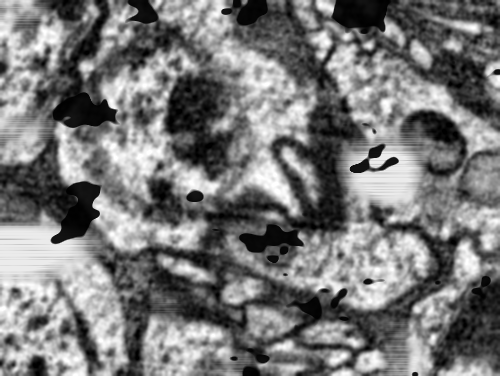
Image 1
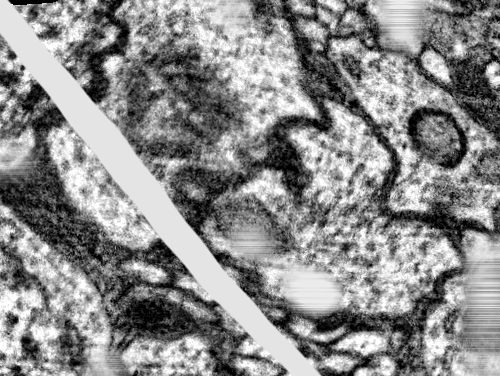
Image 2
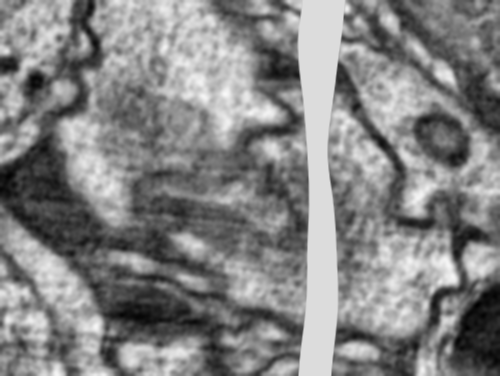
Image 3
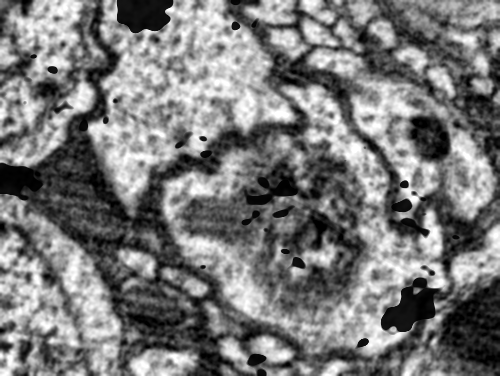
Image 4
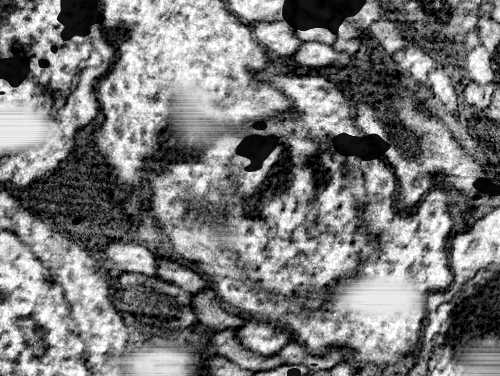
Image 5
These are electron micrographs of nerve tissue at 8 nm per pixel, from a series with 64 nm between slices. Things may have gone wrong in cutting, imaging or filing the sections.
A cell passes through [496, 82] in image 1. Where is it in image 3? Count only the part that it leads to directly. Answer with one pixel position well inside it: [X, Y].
[495, 84]

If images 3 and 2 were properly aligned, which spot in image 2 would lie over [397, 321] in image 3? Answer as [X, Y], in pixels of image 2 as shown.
[400, 307]

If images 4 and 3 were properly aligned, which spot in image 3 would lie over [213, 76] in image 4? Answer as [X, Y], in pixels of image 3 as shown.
[190, 76]

